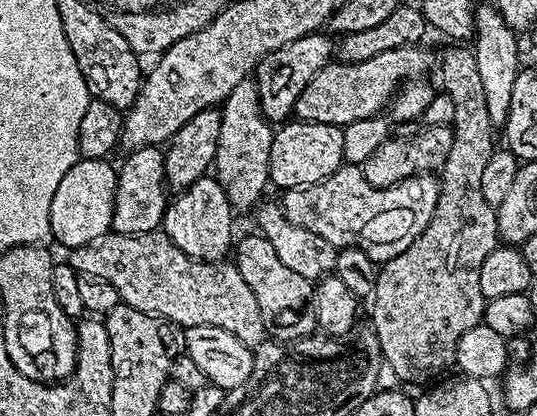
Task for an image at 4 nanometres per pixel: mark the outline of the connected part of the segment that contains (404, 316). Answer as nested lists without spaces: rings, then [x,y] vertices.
[[[467,47],[451,48],[455,49],[447,49],[443,53],[439,73],[443,76],[442,92],[447,93],[449,99],[453,99],[453,147],[449,150],[449,159],[445,159],[442,169],[437,173],[437,207],[433,207],[433,215],[425,231],[417,235],[415,242],[405,251],[401,251],[401,255],[382,262],[377,291],[370,302],[370,328],[377,335],[383,360],[386,365],[393,367],[400,382],[408,381],[411,385],[419,385],[422,381],[434,382],[439,379],[434,377],[439,377],[447,368],[452,368],[455,365],[456,343],[467,331],[481,324],[485,308],[485,298],[481,295],[481,267],[501,241],[497,209],[490,206],[481,195],[481,174],[497,148],[497,125],[489,119],[485,87],[481,84],[481,74],[477,71],[474,52]]]

